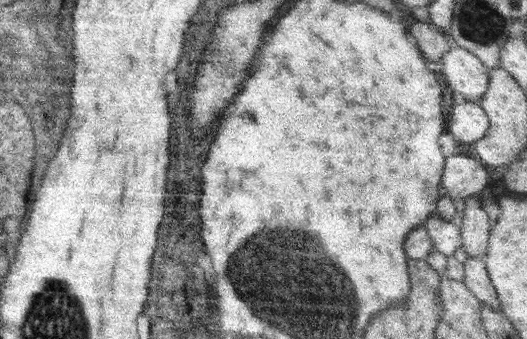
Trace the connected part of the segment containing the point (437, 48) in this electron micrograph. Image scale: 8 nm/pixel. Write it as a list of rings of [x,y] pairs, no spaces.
[[[418,21],[412,25],[411,29],[418,45],[424,50],[425,57],[430,60],[441,62],[445,54],[449,53],[454,46],[448,32],[439,29],[433,22],[429,25],[427,22]]]

